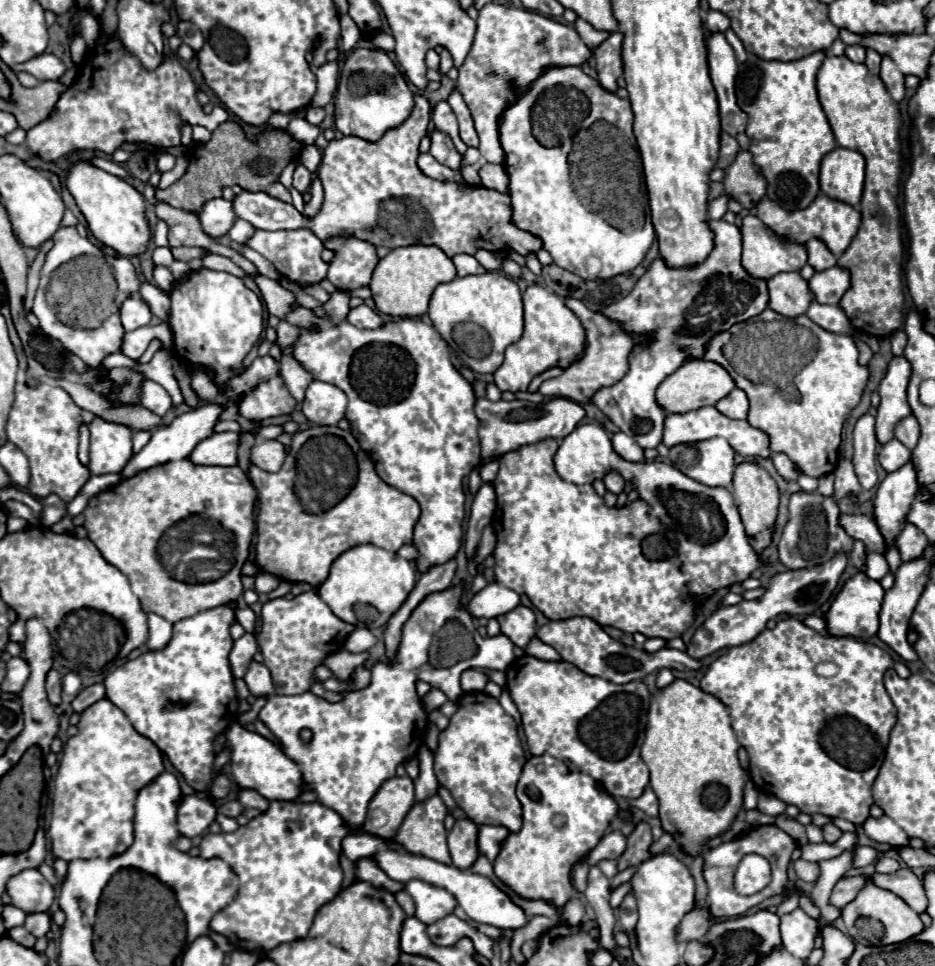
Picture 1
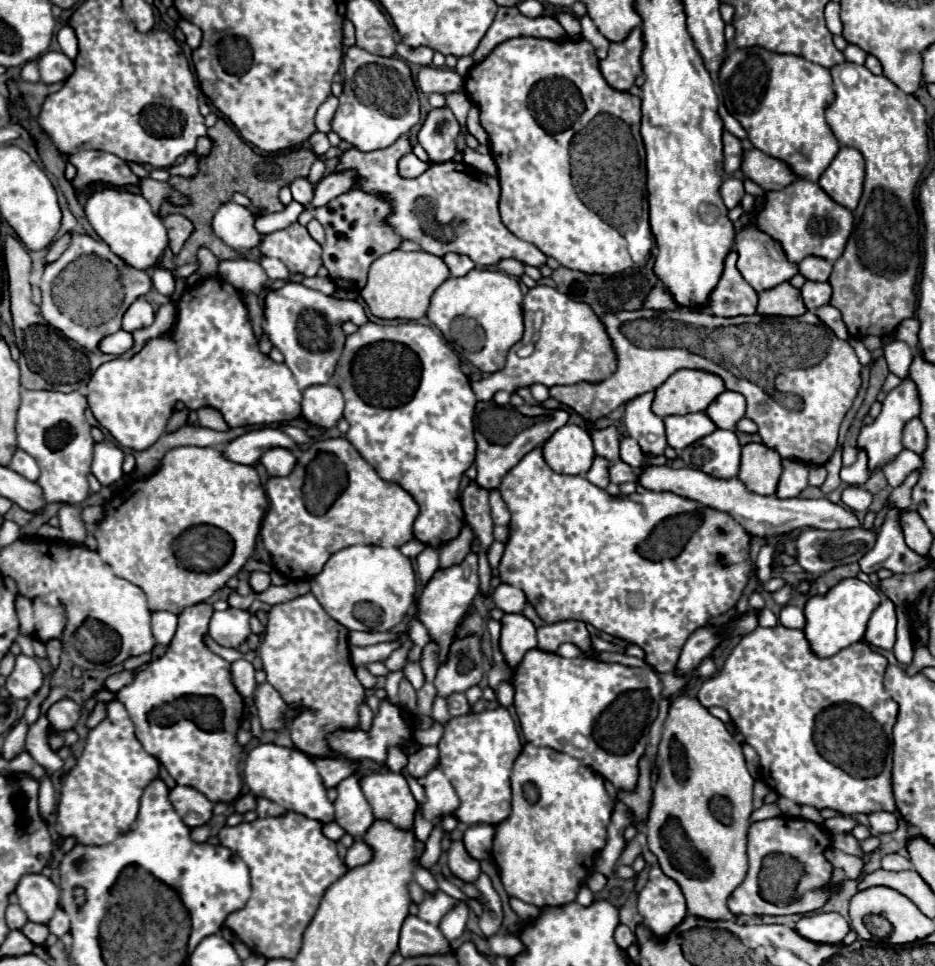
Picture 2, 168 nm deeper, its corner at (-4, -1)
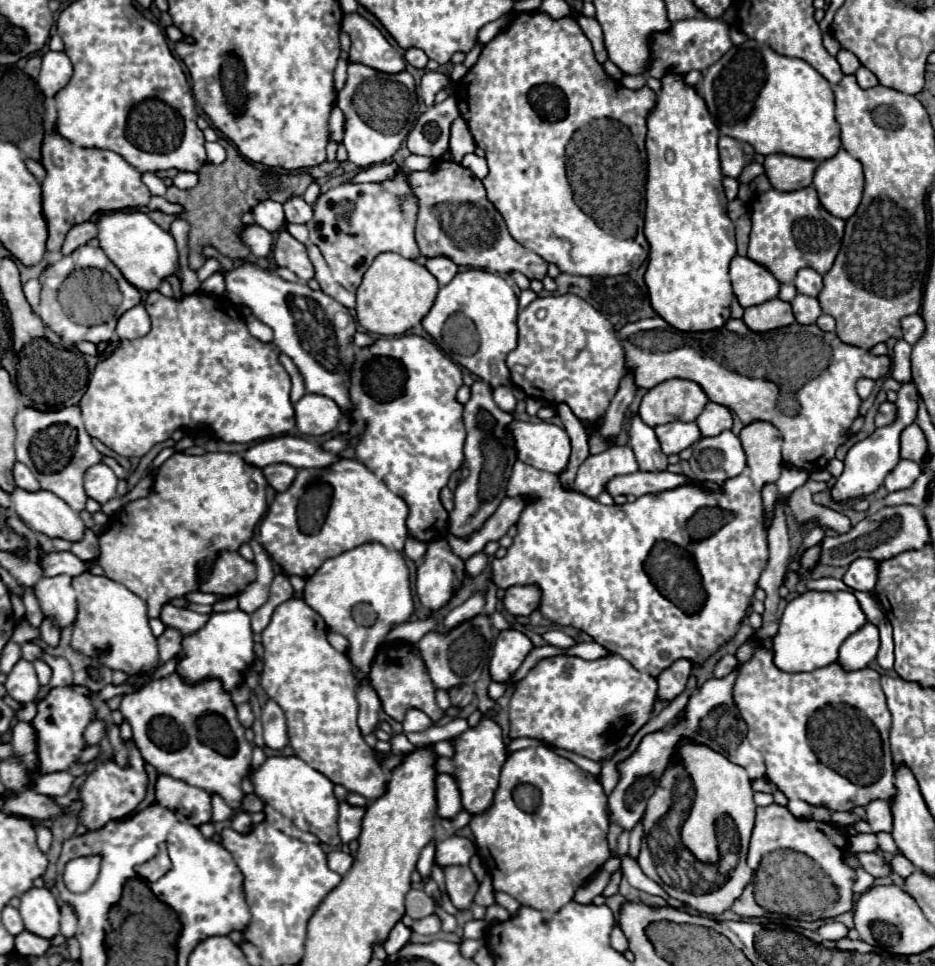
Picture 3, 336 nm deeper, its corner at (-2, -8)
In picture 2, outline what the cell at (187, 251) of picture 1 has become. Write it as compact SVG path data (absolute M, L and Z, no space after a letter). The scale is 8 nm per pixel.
M218 120L212 128L208 128L208 136L214 140L214 148L212 148L212 152L208 156L200 158L200 174L196 178L170 176L170 180L168 180L170 186L174 186L182 194L190 196L192 204L186 206L186 208L180 208L180 206L174 206L170 202L164 202L160 206L160 212L158 212L162 218L170 216L170 214L182 214L194 224L194 230L192 230L190 238L186 240L180 256L174 258L176 266L196 262L196 252L198 252L200 246L210 248L220 260L238 260L240 254L234 248L230 248L228 244L224 244L212 230L212 216L216 214L216 210L222 204L230 202L232 194L240 192L240 194L244 194L244 196L248 196L252 200L252 206L262 206L268 212L280 212L284 208L278 202L280 188L288 186L296 178L306 178L310 166L316 160L314 152L308 150L308 148L300 148L300 154L298 154L298 150L290 150L290 152L270 154L270 158L262 158L262 156L254 154L252 148L224 120Z

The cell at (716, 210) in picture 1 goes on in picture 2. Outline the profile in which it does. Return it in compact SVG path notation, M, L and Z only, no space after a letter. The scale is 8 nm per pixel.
M726 178L724 184L722 184L722 190L720 190L722 198L724 198L724 204L726 208L734 208L740 204L742 196L744 196L744 186L742 186L742 180L738 178Z

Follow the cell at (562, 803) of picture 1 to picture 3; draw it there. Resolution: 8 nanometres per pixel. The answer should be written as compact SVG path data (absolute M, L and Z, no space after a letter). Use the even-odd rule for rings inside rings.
M544 745L520 749L508 755L500 773L500 787L494 795L494 805L482 815L474 815L470 821L478 855L494 881L494 889L512 895L520 905L548 913L560 911L570 903L576 889L606 863L610 857L606 837L608 825L608 799L600 781ZM518 785L528 785L528 793L514 793Z

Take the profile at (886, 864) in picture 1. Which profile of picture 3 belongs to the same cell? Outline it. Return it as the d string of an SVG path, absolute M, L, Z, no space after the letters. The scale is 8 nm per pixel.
M900 853L890 861L890 867L892 867L892 871L898 873L900 877L908 877L908 875L914 873L914 865L912 865L904 855L900 855Z

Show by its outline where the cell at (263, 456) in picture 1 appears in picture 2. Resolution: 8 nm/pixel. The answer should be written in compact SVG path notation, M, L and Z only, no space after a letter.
M272 448L264 452L260 462L264 464L270 476L288 476L296 466L296 456L286 448Z

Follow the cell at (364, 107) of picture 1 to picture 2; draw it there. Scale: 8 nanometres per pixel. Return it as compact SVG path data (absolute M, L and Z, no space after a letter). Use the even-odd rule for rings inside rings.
M366 52L364 58L350 58L348 62L344 62L344 92L340 96L340 106L336 110L332 130L342 140L354 144L358 150L372 152L392 146L414 124L418 124L420 106L418 106L418 92L412 80L412 72L404 60L372 56L374 70L366 72L366 68L368 68ZM358 94L364 96L358 98Z

